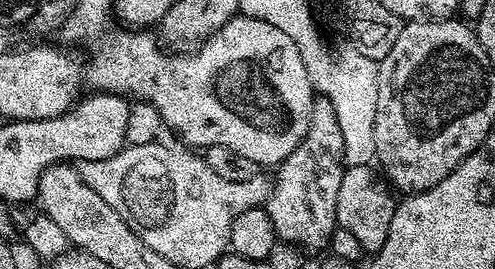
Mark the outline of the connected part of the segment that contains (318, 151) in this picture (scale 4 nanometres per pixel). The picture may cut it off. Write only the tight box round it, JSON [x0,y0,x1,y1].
[263,95,346,251]

